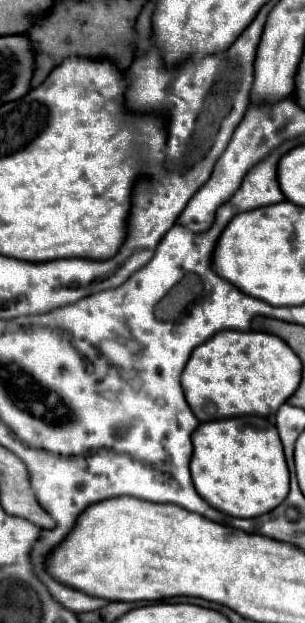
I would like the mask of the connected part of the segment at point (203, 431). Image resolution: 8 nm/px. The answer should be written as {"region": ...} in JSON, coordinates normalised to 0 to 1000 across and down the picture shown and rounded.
{"region":[[[764,669],[659,679],[633,695],[626,766],[652,795],[764,830],[895,820],[948,791],[948,756],[902,682],[869,669]]]}

